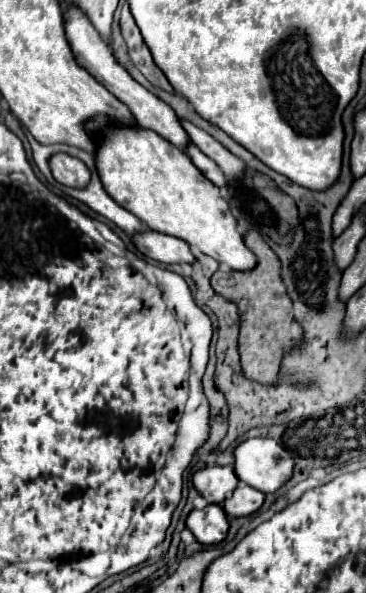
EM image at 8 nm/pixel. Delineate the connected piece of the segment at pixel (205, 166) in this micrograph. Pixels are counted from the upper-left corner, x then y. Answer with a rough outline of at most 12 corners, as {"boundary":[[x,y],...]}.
{"boundary":[[193,143],[187,155],[197,169],[217,187],[225,187],[227,177]]}

